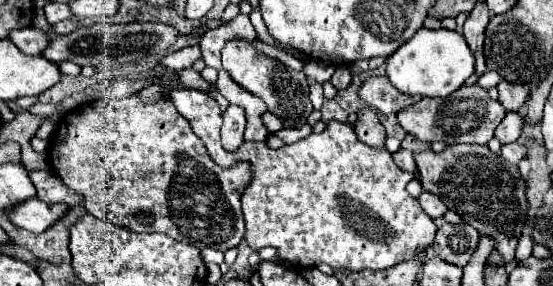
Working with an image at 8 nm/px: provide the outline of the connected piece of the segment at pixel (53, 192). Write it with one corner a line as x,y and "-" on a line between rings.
28,170
30,180
36,188
36,196
50,204
68,204
68,206
80,206
80,198
70,192
70,188
64,186
64,182
50,170

